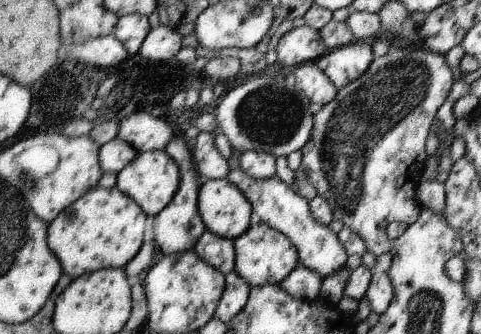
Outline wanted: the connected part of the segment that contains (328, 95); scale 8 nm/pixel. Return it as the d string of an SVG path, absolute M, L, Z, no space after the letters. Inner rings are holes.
M317 61L303 62L290 71L299 91L302 91L313 103L327 105L335 99L337 88L317 65Z

